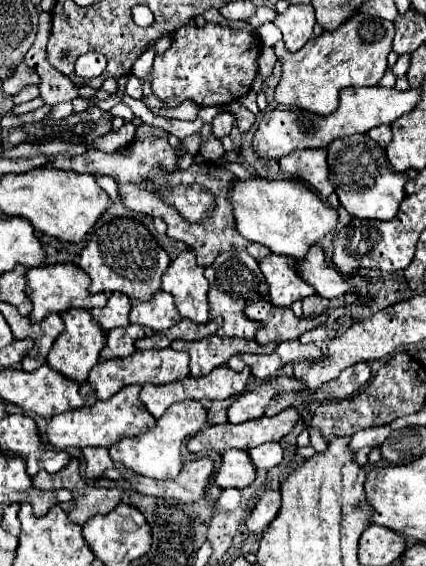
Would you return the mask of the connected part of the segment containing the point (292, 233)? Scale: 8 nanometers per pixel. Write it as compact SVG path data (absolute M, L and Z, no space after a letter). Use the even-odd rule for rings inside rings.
M251 177L235 181L229 189L237 231L255 243L271 249L271 253L303 259L311 245L319 243L327 233L335 231L337 211L325 205L317 193L307 189L305 183L295 179L263 179Z

